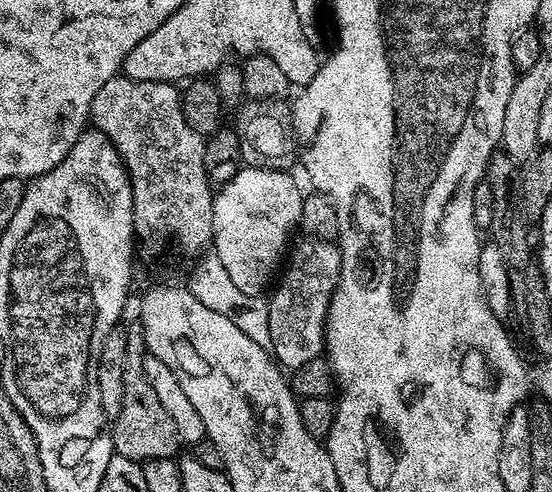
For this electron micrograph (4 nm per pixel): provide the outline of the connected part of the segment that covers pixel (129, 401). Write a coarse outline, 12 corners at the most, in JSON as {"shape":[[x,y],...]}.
{"shape":[[140,325],[128,327],[123,408],[113,449],[142,463],[178,452],[175,420],[143,372]]}

